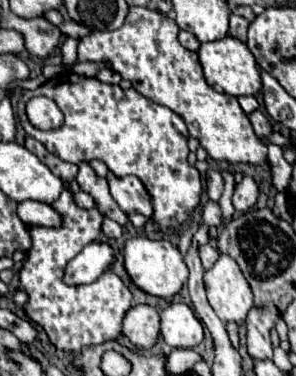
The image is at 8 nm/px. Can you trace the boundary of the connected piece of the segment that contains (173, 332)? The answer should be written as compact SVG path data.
M170 303L162 313L162 337L170 347L194 349L204 339L204 327L186 303Z

